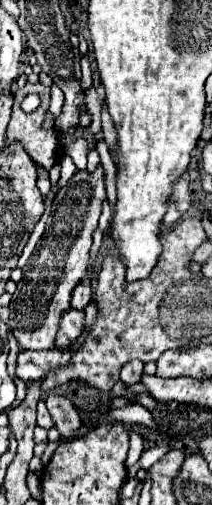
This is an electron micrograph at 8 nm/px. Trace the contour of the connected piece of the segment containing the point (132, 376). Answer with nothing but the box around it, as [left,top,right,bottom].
[120,361,144,385]

